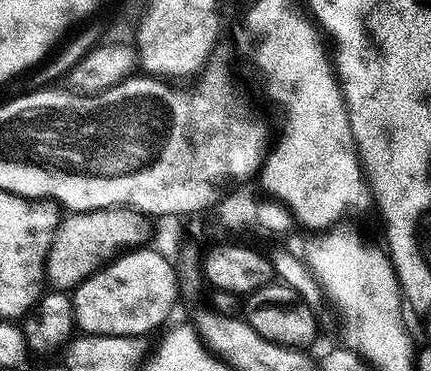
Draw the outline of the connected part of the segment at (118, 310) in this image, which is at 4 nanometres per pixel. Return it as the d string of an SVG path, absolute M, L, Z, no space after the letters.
M139 247L115 257L91 277L81 281L72 293L74 319L77 328L86 335L141 337L150 335L153 329L161 330L167 324L166 316L173 311L178 297L180 298L180 290L175 263L164 259L164 256L153 247Z

